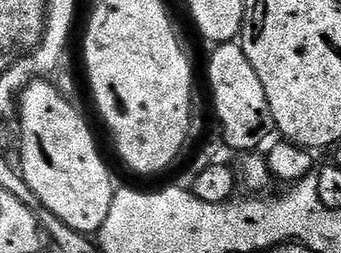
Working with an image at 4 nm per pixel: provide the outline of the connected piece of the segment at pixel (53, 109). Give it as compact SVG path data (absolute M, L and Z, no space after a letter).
M47 79L35 80L33 84L27 84L20 96L20 107L18 109L18 121L20 120L20 164L18 160L18 168L30 186L30 190L34 190L34 194L40 199L40 203L45 204L58 218L62 218L62 222L66 222L66 226L70 226L75 232L95 234L100 231L102 222L106 222L106 214L110 214L114 183L112 184L111 170L104 165L104 160L100 157L100 148L96 145L96 136L92 133L91 126L80 117L80 113L82 113L81 109L66 102L62 95L58 94L54 84Z

